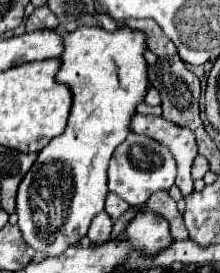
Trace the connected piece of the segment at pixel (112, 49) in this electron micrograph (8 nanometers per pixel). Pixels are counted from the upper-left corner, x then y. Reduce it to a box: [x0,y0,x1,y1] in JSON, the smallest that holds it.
[17,26,149,256]

